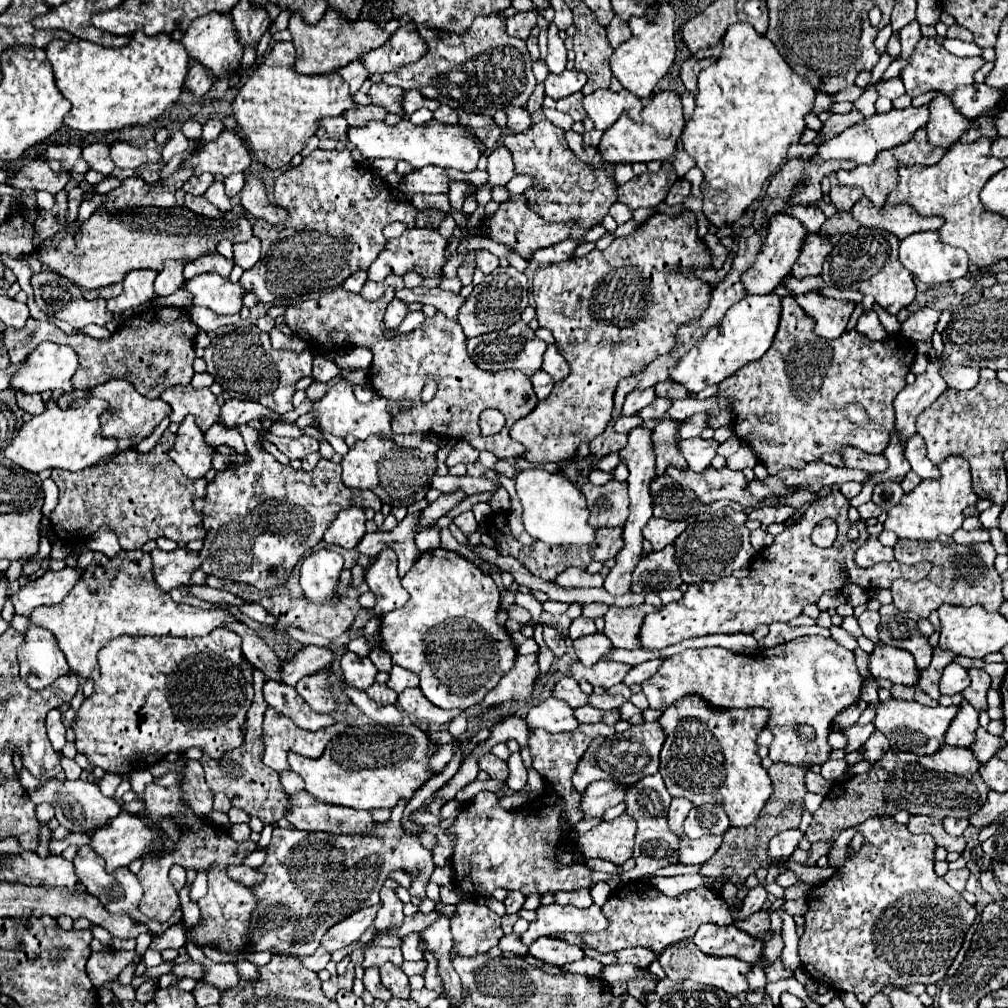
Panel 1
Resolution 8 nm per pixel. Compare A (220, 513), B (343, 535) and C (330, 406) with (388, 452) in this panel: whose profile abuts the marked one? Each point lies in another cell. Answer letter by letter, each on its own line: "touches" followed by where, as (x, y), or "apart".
A: touches (358, 488)
B: apart
C: touches (406, 446)

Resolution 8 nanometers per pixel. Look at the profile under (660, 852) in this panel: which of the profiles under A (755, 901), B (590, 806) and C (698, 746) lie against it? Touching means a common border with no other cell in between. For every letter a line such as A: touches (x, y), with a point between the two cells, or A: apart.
A: apart
B: touches (625, 793)
C: touches (664, 784)

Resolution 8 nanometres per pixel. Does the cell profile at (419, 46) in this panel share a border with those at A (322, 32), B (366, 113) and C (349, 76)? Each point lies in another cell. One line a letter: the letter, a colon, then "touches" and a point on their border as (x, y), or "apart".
A: touches (376, 48)
B: apart
C: touches (365, 66)

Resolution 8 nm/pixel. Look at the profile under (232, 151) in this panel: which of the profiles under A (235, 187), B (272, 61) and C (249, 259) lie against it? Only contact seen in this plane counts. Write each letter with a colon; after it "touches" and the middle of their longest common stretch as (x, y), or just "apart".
A: touches (233, 173)
B: touches (246, 142)
C: apart

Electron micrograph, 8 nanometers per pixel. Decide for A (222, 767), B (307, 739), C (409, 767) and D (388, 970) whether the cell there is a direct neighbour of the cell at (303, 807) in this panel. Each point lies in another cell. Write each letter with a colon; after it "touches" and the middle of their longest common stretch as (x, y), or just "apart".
A: touches (289, 806)
B: apart
C: touches (335, 804)
D: apart

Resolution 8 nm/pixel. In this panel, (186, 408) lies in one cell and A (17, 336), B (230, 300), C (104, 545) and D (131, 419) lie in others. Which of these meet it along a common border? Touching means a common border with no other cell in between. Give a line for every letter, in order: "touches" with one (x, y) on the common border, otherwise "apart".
A: touches (172, 386)
B: apart
C: apart
D: touches (167, 404)

